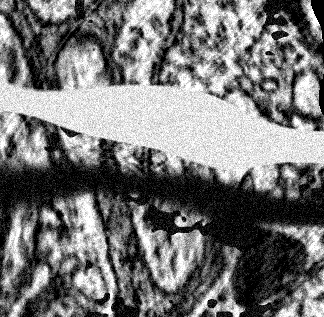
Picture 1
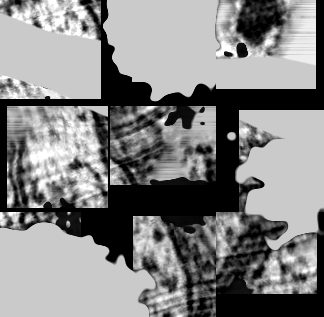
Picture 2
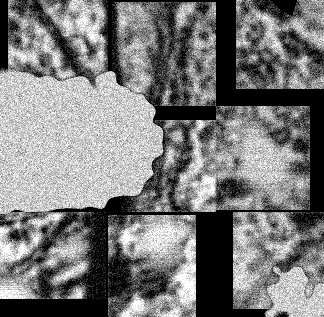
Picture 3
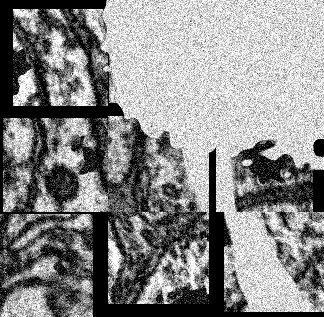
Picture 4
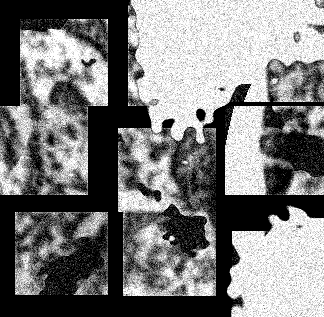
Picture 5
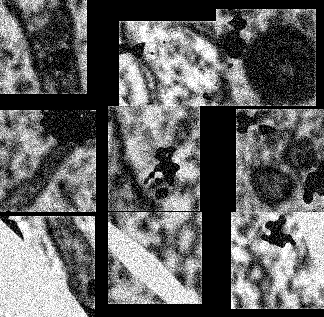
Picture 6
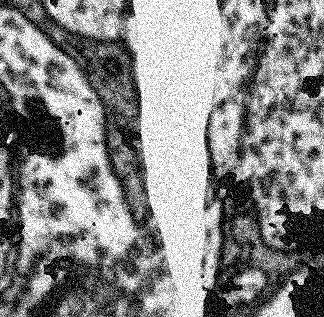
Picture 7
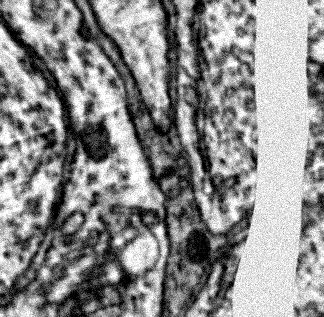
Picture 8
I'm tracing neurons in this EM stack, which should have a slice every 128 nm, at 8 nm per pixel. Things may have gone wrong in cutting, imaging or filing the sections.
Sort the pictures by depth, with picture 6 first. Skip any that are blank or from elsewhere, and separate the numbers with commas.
6, 2, 5, 7, 1, 8, 3, 4

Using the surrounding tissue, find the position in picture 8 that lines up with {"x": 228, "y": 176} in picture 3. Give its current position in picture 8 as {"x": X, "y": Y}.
{"x": 313, "y": 182}

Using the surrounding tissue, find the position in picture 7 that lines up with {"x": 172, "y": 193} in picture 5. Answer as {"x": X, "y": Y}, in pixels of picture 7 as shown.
{"x": 107, "y": 194}

